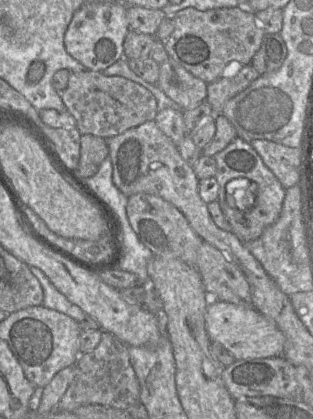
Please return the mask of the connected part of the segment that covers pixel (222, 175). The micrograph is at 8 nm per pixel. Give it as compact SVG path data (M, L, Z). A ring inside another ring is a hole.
M237 136L231 143L229 143L229 145L225 149L216 153L213 157L216 161L216 167L217 167L215 178L219 184L218 202L223 214L225 215L226 219L228 220L232 228L232 232L243 242L249 242L257 239L263 233L266 227L270 226L278 219L283 206L286 189L282 186L282 184L272 173L272 171L264 164L262 158L259 156L256 150L251 146L251 144L241 137ZM237 178L246 178L250 182L253 182L256 184L257 195L254 194L255 201L254 201L254 205L251 208L249 208L249 206L240 205L241 201L244 203L246 202L246 199L249 197L247 196L247 194L251 193L250 184L249 184L249 187L247 188L236 188L235 190L232 190L230 194L229 203L225 199L225 196L227 194L227 184L231 180L237 179Z

